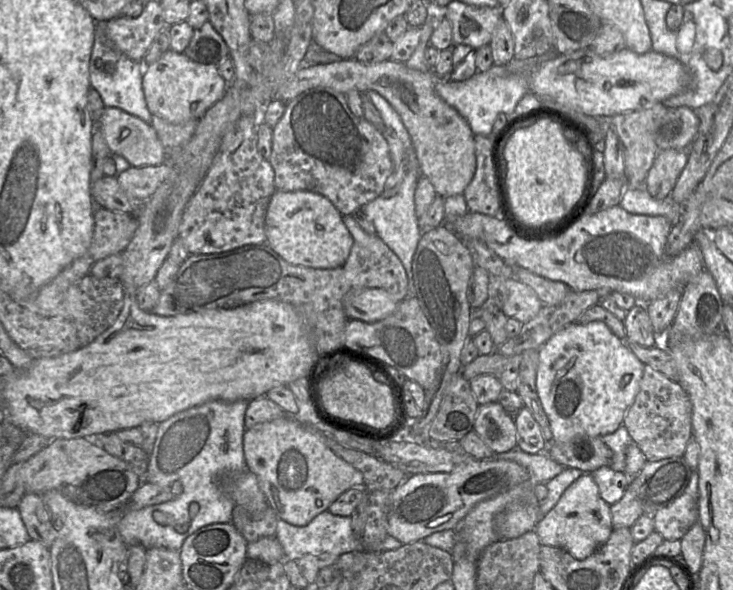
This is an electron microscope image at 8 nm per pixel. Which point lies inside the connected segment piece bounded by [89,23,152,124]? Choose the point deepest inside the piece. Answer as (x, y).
(118, 79)

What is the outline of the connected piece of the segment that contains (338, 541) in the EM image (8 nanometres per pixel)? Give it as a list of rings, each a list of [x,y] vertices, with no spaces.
[[[324,511],[317,515],[305,526],[295,526],[284,520],[278,519],[276,537],[282,545],[284,560],[298,560],[306,554],[318,555],[332,553],[341,556],[352,551],[363,551],[362,540],[356,536],[351,527],[351,517],[342,517]]]

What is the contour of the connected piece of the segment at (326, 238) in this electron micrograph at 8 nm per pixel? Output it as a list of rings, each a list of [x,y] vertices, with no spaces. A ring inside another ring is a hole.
[[[303,190],[274,192],[266,212],[265,234],[266,244],[286,262],[316,269],[333,269],[342,266],[353,246],[353,237],[343,222],[343,216],[332,202],[320,194]]]

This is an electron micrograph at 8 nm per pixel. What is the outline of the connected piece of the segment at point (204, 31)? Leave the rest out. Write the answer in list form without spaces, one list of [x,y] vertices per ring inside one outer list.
[[[209,20],[194,29],[185,54],[197,63],[215,66],[230,57],[227,44]]]

